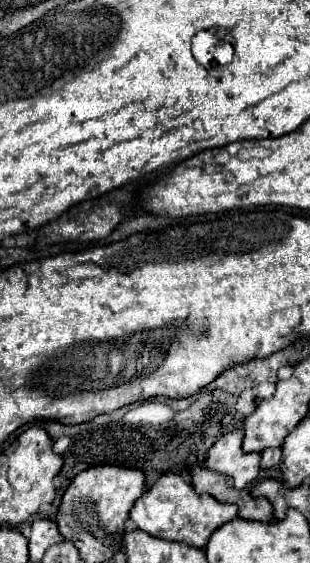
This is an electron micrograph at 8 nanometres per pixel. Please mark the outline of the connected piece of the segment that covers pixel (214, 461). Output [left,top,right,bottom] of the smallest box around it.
[205,430,261,488]

